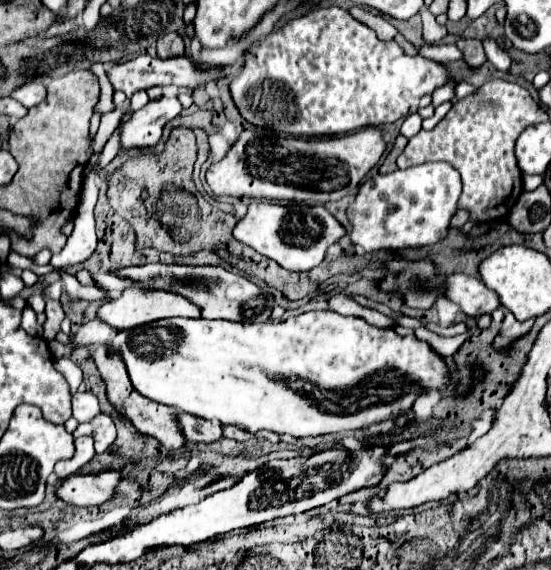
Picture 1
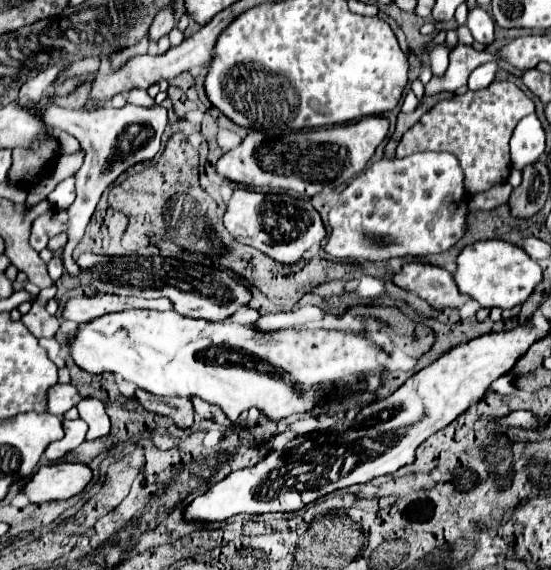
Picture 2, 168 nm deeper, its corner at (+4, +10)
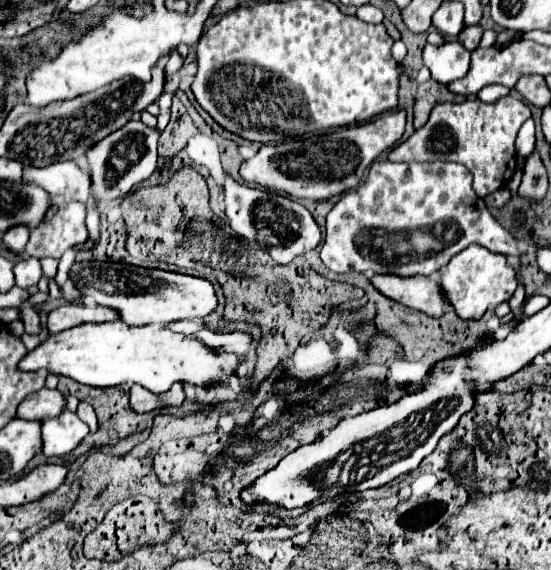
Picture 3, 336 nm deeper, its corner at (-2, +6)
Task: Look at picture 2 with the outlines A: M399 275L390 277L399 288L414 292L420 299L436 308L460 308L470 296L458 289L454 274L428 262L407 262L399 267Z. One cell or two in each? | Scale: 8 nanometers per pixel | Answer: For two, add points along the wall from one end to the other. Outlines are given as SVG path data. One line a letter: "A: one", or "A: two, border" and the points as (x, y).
A: one

